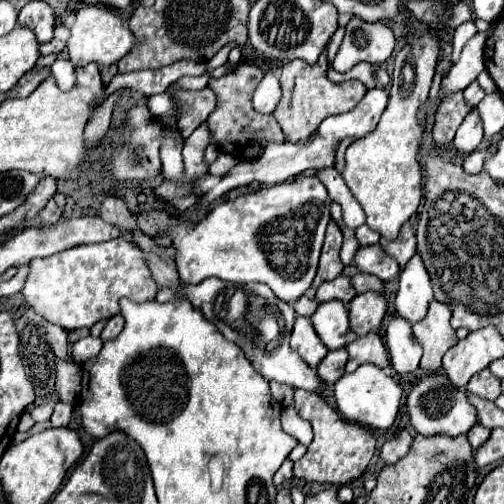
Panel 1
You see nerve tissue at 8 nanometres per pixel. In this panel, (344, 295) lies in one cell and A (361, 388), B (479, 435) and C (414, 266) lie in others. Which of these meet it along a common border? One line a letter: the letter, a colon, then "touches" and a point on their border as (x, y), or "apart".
A: apart
B: apart
C: apart

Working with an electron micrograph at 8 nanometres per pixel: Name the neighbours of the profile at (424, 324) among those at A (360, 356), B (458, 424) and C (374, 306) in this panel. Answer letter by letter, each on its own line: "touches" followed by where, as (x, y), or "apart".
A: apart
B: touches (430, 372)
C: apart

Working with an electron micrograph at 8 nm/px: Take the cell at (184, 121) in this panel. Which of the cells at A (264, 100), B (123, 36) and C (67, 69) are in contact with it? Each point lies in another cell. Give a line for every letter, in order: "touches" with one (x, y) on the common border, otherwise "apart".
A: apart
B: apart
C: apart

